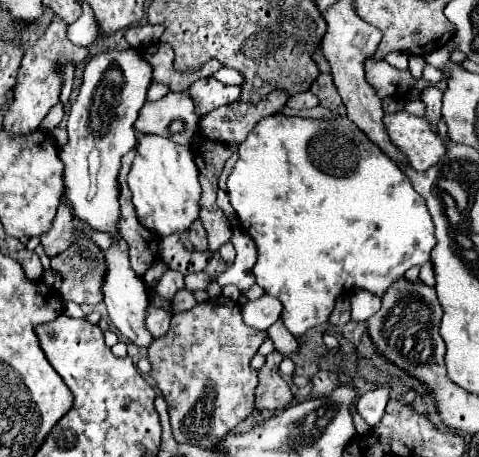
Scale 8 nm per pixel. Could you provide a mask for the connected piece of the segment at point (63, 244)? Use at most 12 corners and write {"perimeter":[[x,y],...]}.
{"perimeter":[[64,195],[53,228],[41,236],[47,256],[73,240],[73,210]]}

